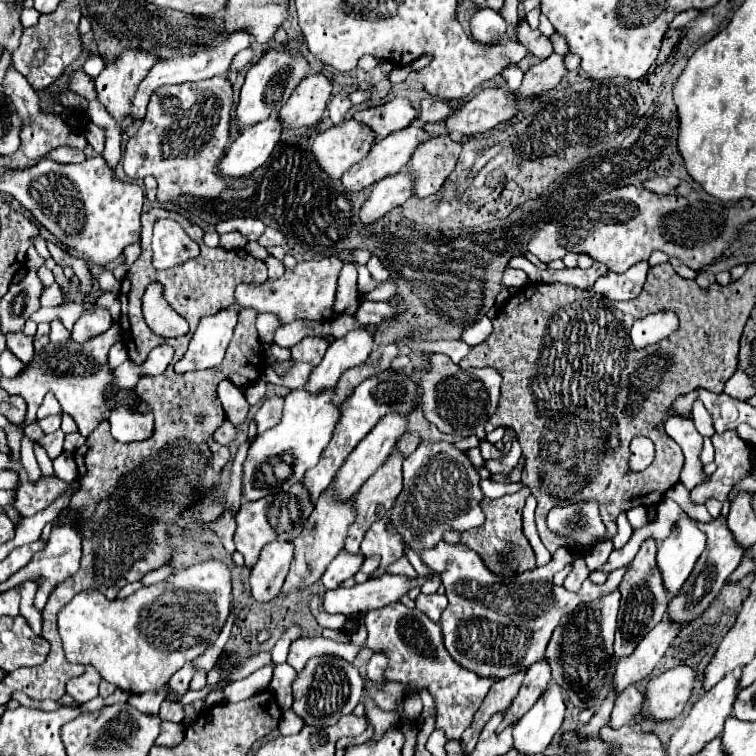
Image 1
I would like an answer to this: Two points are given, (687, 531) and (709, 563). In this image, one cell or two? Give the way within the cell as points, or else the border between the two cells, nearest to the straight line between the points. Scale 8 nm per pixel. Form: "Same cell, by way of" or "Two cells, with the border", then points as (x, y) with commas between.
Two cells, with the border (680, 590), (684, 582), (690, 577), (698, 558), (701, 558), (706, 549), (707, 536), (703, 530), (700, 530), (698, 522)

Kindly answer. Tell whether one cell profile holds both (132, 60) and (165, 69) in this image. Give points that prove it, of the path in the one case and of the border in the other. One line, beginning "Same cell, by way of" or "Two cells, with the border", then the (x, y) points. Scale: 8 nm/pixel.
Two cells, with the border (121, 125), (130, 117), (132, 102), (142, 80), (146, 78), (148, 72), (158, 61)

